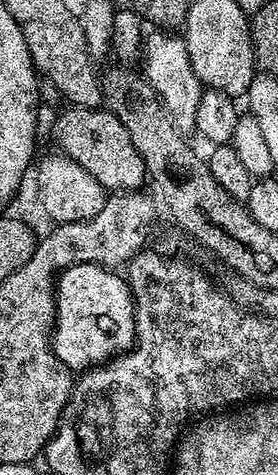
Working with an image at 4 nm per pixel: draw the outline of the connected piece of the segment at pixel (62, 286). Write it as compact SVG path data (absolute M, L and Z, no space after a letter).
M77 264L63 268L56 281L52 343L56 358L60 358L60 362L64 362L64 366L74 374L81 374L91 366L104 364L119 354L129 352L136 343L134 295L130 293L129 283L117 271L102 268L99 264Z

